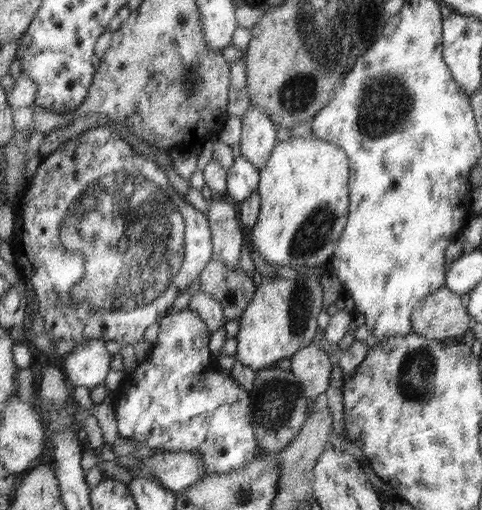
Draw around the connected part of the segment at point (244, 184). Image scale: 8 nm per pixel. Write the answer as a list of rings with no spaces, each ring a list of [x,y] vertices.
[[[244,155],[234,159],[234,164],[228,169],[228,189],[226,197],[232,199],[235,205],[241,204],[259,188],[259,168],[253,165]]]

